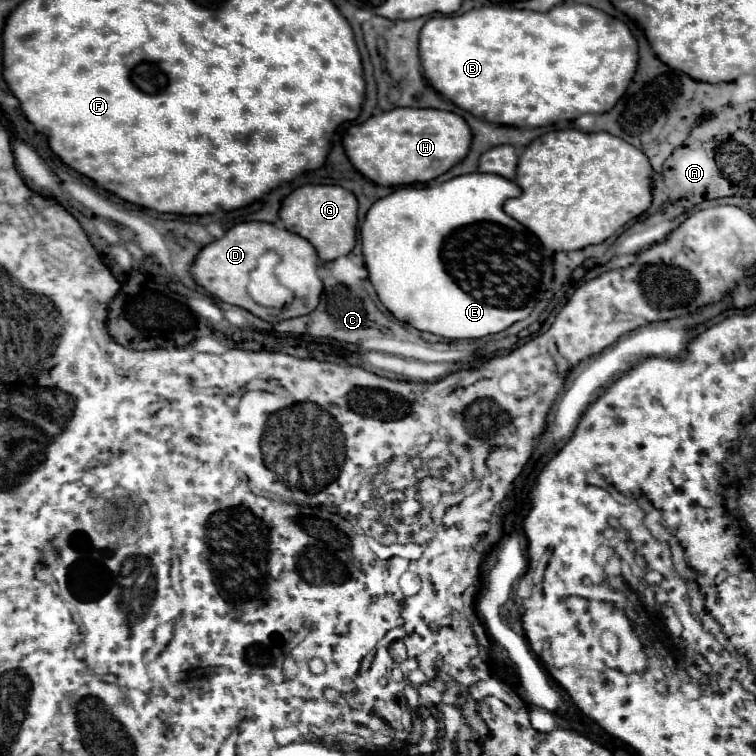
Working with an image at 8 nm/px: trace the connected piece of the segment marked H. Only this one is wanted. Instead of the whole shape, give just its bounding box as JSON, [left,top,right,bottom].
[342,109,470,187]

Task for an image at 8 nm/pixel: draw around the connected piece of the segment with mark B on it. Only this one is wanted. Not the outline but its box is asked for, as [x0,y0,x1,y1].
[420,3,638,127]

